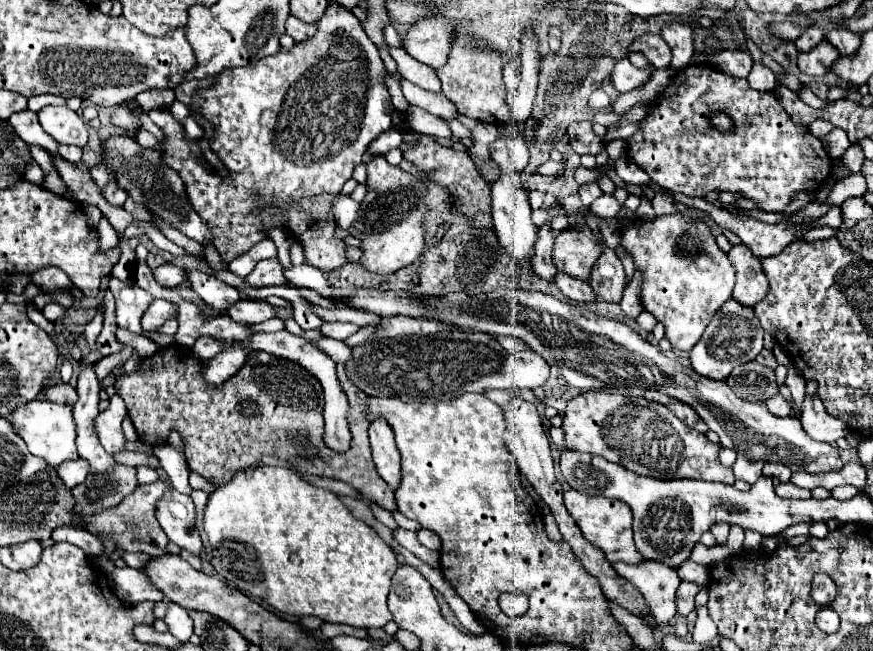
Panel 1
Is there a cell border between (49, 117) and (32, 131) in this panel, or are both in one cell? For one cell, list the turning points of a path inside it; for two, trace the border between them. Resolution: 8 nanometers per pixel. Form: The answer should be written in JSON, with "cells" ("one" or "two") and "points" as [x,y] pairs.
{"cells":"two","points":[[37,113],[41,127],[43,127],[43,129],[59,144]]}

